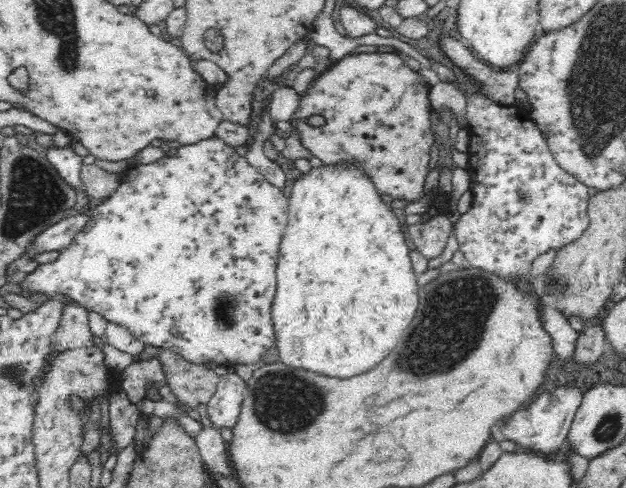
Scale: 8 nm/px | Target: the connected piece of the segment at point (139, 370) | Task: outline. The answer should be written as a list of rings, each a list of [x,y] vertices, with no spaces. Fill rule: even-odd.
[[[159,359],[140,362],[140,364],[134,362],[119,374],[120,385],[134,404],[145,399],[144,394],[148,390],[149,382],[166,381],[167,376],[164,364]]]

